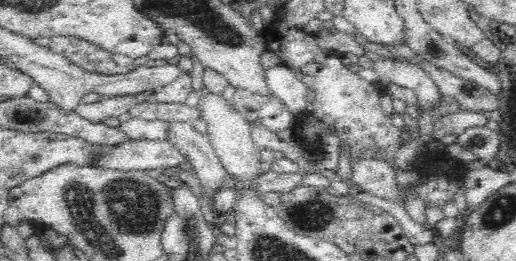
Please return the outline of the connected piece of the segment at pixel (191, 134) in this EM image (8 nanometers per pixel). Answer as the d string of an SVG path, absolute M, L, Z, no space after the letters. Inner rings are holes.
M190 121L166 122L165 139L188 157L202 189L211 194L222 187L228 175L214 151L209 135L198 132L191 124Z

